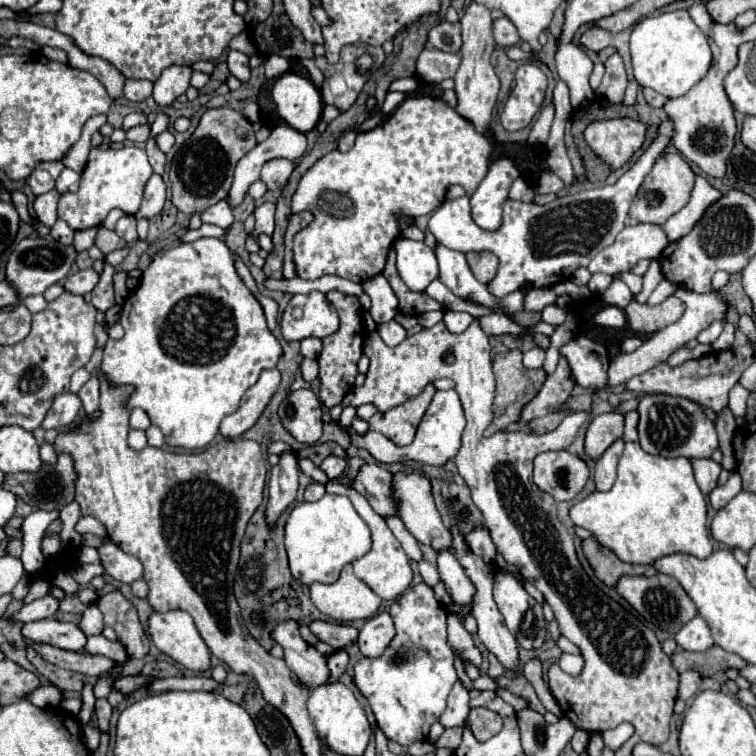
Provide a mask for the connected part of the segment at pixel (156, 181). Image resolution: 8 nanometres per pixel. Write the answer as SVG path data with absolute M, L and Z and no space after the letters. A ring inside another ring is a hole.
M153 174L145 186L145 194L143 194L143 202L141 202L141 208L139 212L135 214L137 220L141 218L153 218L155 214L159 214L163 210L163 204L165 204L165 184L161 180L161 176Z

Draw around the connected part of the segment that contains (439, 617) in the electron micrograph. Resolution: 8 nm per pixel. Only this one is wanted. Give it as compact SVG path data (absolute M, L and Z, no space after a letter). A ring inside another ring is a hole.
M415 584L407 588L389 608L389 614L395 622L397 634L385 652L377 658L361 658L353 668L353 682L367 698L379 728L387 738L399 742L401 746L409 746L417 740L427 740L429 728L439 720L443 710L447 708L447 696L457 682L455 666L453 666L453 650L447 646L447 610L435 600L433 588L427 584Z

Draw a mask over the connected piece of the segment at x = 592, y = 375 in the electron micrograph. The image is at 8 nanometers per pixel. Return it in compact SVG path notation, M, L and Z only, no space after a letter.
M575 336L561 348L561 354L567 358L573 378L579 382L579 386L589 390L607 388L609 354L603 344L587 336Z

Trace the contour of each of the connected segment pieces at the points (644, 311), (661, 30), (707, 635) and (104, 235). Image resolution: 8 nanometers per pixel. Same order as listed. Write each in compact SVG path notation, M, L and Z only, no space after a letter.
M669 296L665 302L657 306L647 306L647 304L637 304L635 300L625 308L625 316L629 322L629 328L641 334L653 334L667 324L677 322L683 316L685 304L677 300L675 296Z
M675 10L647 16L635 24L631 32L631 60L635 80L643 88L651 88L667 98L687 94L709 70L711 48L707 36L697 28L687 10Z
M695 616L691 622L687 622L677 634L675 634L675 642L683 648L683 650L691 650L691 652L703 652L709 650L713 646L713 636L711 630L707 626L707 622L701 616Z
M97 226L97 238L95 238L95 246L103 252L103 254L109 254L111 250L117 250L117 248L123 248L125 242L113 232L113 230L107 230L105 226Z

